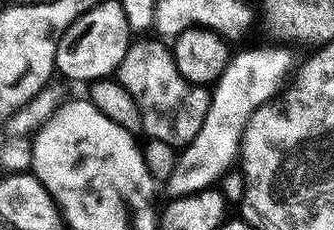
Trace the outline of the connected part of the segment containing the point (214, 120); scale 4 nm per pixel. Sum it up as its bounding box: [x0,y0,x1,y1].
[166,45,297,198]

